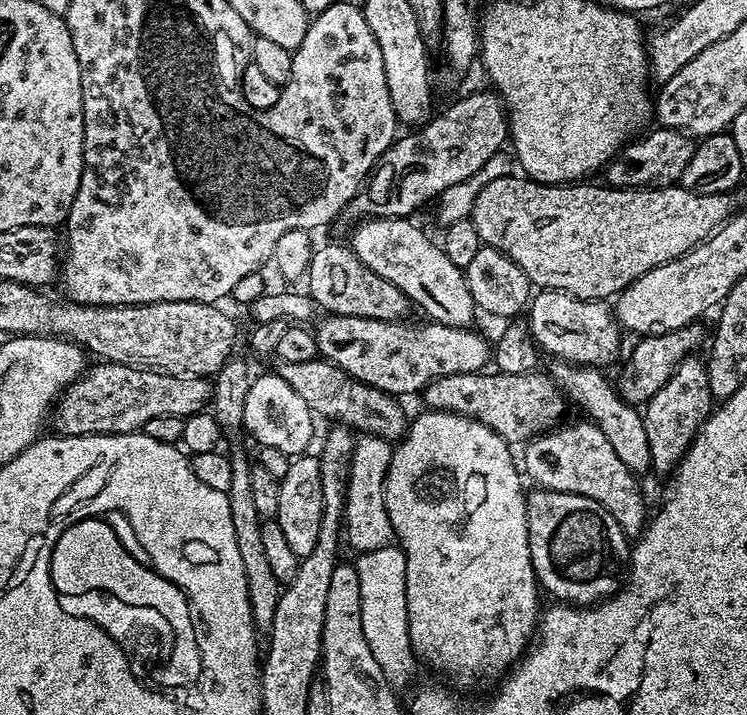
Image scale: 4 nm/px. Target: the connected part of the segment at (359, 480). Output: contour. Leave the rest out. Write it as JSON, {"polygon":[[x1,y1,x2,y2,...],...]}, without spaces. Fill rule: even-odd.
{"polygon":[[383,435,355,437,351,451,350,467,346,472,346,499,344,502,343,527,346,540,358,551,369,553,393,539,392,523,384,505,384,478,388,463,392,460,393,445,383,440]]}

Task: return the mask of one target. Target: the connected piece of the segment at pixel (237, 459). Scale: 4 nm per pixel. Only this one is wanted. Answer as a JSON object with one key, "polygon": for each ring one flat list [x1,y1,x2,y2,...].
{"polygon":[[244,452,231,453,234,482,230,482,227,492,230,502,230,514,234,518,234,538,238,542,238,554,242,554,242,570,248,583,248,597,252,611,252,625,257,633,268,634,274,622,275,607,278,606,282,591,281,581,274,578,274,570,270,570,270,562,266,562,266,550,262,550,262,518,254,510,254,494,250,494,250,478,252,468,248,464,248,456]]}

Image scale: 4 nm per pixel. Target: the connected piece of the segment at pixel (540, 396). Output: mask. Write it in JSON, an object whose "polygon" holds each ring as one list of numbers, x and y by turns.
{"polygon":[[485,371,463,372,458,374,459,378,464,378,464,386,438,386,438,378,433,379,438,390,438,400,431,400,428,406,431,409,444,409,445,411,455,411,461,415,472,415,475,419,483,422,488,428,495,430,499,436,508,437,513,443,518,444,527,441,535,432,547,431,555,425,554,421,563,411,565,403,562,401,561,391,555,386,553,379,542,374,486,374]]}

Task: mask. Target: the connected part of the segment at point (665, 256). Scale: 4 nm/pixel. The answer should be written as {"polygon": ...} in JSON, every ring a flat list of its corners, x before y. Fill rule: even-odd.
{"polygon":[[517,174,517,176,500,176,497,180,492,181,489,179,473,204,470,218,478,230,481,241,489,248,496,248,500,252,505,252,511,260,518,262,518,266,522,266,522,270,528,275,528,279,532,281,533,285,539,286,541,289,556,289,560,292,567,292,578,300,607,301,609,298,623,292,629,284,632,284,642,274,646,274,650,270,670,262,673,257,681,256,691,248,701,245,708,239,717,225,725,219,728,212,726,208,729,197,724,194,702,196,698,192,691,192,685,188,680,188,676,190,676,193,672,193,673,189,668,186,662,188,649,187,647,190,640,190,644,192,635,192,632,186,603,186,604,188,599,188,596,184,582,183,572,182,567,186,539,184,536,180,529,180,520,174]]}

